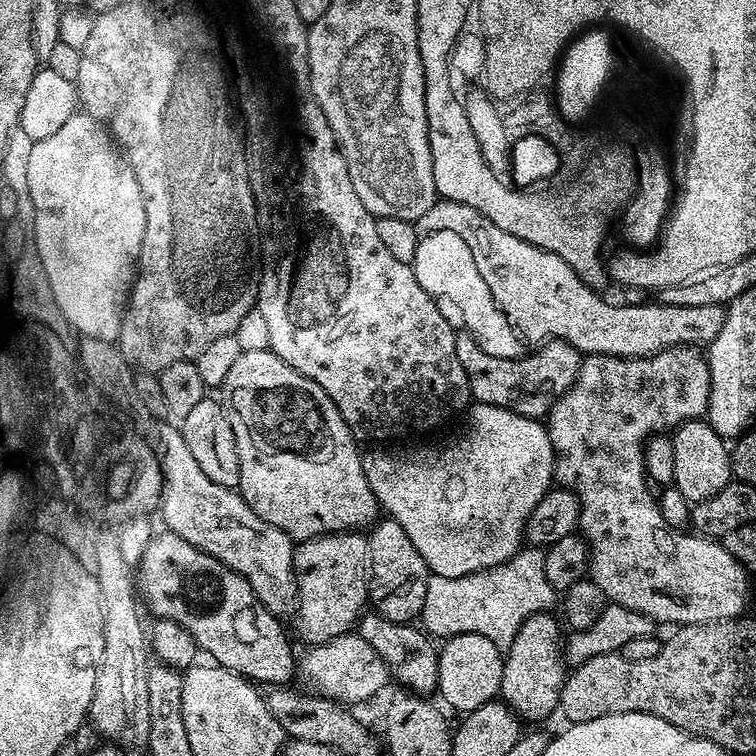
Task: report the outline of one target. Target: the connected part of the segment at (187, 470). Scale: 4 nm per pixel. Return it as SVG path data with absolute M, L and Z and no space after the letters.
M168 432L161 438L158 461L163 476L158 512L168 523L167 531L243 574L256 596L272 612L283 614L288 604L295 605L298 573L292 537L261 520L239 491L218 486L218 482L206 478L206 470L194 458L185 433Z

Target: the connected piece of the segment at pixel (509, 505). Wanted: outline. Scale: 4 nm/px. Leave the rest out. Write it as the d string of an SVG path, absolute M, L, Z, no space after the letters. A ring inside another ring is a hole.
M479 402L473 403L471 407L469 407L466 413L466 419L468 419L468 425L464 428L464 433L461 434L457 440L452 440L449 444L428 444L425 448L404 448L408 446L400 446L397 452L376 452L372 457L365 459L363 461L364 465L364 473L366 474L368 481L370 482L370 488L374 490L376 494L376 501L379 504L381 509L384 508L389 517L398 522L398 526L402 526L402 530L406 530L406 538L410 538L410 542L414 542L414 550L418 550L418 554L422 554L422 558L426 562L426 566L428 567L429 573L433 576L441 575L445 578L461 578L463 575L474 574L478 571L486 571L488 568L498 567L500 564L506 563L508 560L514 558L517 552L521 551L522 545L526 540L526 525L528 523L528 519L530 518L532 512L538 506L538 502L542 502L542 498L547 494L549 488L553 487L554 484L554 473L556 470L556 455L554 454L554 450L552 449L552 443L550 442L550 438L548 437L548 429L545 427L543 423L539 419L533 418L531 416L523 416L522 414L518 414L514 410L506 410L502 406L494 406L493 404L482 404Z

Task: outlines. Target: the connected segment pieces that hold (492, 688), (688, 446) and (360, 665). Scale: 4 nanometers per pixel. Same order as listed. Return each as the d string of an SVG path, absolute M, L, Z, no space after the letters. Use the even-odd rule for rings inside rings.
M474 633L447 637L443 644L439 649L438 696L450 707L457 708L460 714L478 710L478 706L488 704L499 697L505 658L501 645Z
M707 419L688 420L679 424L670 436L674 450L674 478L672 484L682 494L682 498L697 504L706 498L714 498L718 490L733 483L732 453L725 437L709 426Z
M349 634L347 636L339 636L328 641L327 644L318 644L307 649L308 653L298 660L298 676L304 679L304 684L309 693L317 696L324 696L327 700L337 701L345 706L356 706L352 704L360 704L363 700L368 700L371 696L376 696L388 684L388 676L390 680L390 669L388 663L380 657L380 652L375 644L366 642L366 638L362 638L358 634Z

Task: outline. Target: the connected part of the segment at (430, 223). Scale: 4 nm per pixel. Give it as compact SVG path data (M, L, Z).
M443 198L420 220L415 221L416 232L428 232L428 228L456 228L472 248L476 248L476 260L480 260L480 268L484 268L484 276L488 280L496 280L504 292L508 292L508 300L512 300L512 292L516 292L516 312L512 312L512 304L508 304L508 316L520 324L520 332L528 332L528 342L547 342L564 340L574 346L584 356L653 356L663 348L677 346L707 346L714 338L718 338L718 330L722 330L722 322L726 322L725 305L714 306L674 306L673 304L611 304L600 297L595 288L586 286L582 278L558 254L547 252L544 248L534 246L513 232L502 230L502 226L494 226L490 218L486 218L478 210L466 206L462 202L454 202Z

